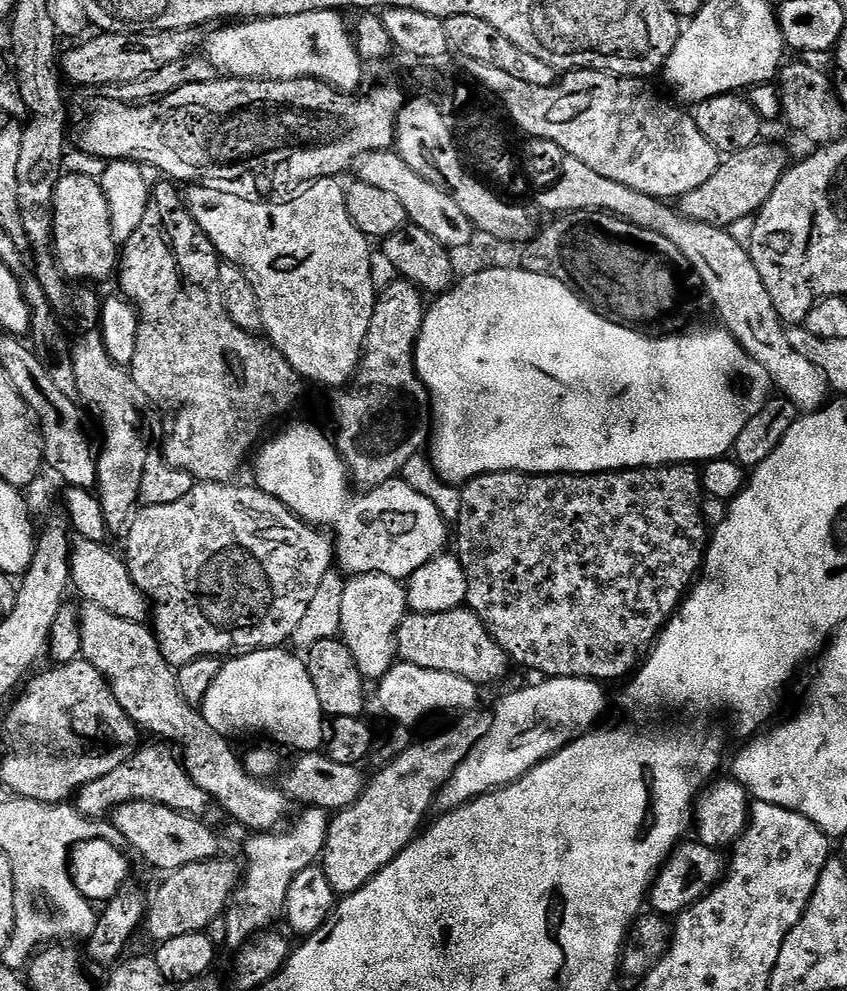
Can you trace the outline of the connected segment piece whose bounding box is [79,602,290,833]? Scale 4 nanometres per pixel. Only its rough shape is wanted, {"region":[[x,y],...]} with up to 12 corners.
{"region":[[79,605],[83,659],[136,727],[255,833],[288,797],[184,701],[155,631]]}

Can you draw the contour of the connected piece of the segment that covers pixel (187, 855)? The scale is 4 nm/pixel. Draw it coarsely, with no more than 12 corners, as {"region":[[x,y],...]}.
{"region":[[149,800],[110,822],[160,874],[211,860],[220,844],[199,816]]}

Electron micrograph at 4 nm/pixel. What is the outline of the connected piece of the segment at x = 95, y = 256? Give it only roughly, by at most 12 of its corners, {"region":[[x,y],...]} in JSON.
{"region":[[61,175],[53,242],[69,281],[118,268],[99,179]]}

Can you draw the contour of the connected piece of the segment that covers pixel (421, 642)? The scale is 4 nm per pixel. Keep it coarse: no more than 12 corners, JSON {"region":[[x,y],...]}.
{"region":[[417,612],[396,654],[422,670],[496,684],[510,657],[477,612]]}

